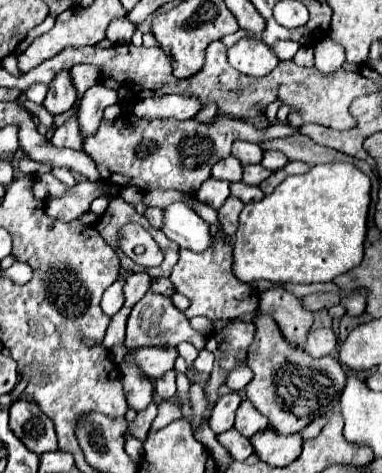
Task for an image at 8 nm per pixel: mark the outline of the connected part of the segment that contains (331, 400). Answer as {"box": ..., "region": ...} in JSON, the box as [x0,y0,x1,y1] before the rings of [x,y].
{"box":[246,313,346,435],"region":[[[258,313],[254,317],[254,341],[248,349],[248,367],[254,371],[254,379],[246,385],[246,395],[252,405],[270,421],[270,427],[282,435],[302,431],[314,417],[334,409],[346,385],[346,373],[334,357],[312,359],[302,349],[286,345],[278,325],[270,315]]]}

